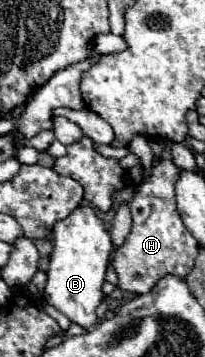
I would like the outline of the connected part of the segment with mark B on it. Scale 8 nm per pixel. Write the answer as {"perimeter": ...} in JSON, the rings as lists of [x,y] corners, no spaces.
{"perimeter":[[[76,208],[68,218],[54,224],[54,250],[50,254],[44,300],[62,312],[72,324],[92,328],[98,320],[96,308],[102,300],[102,282],[112,252],[112,240],[92,208]]]}

